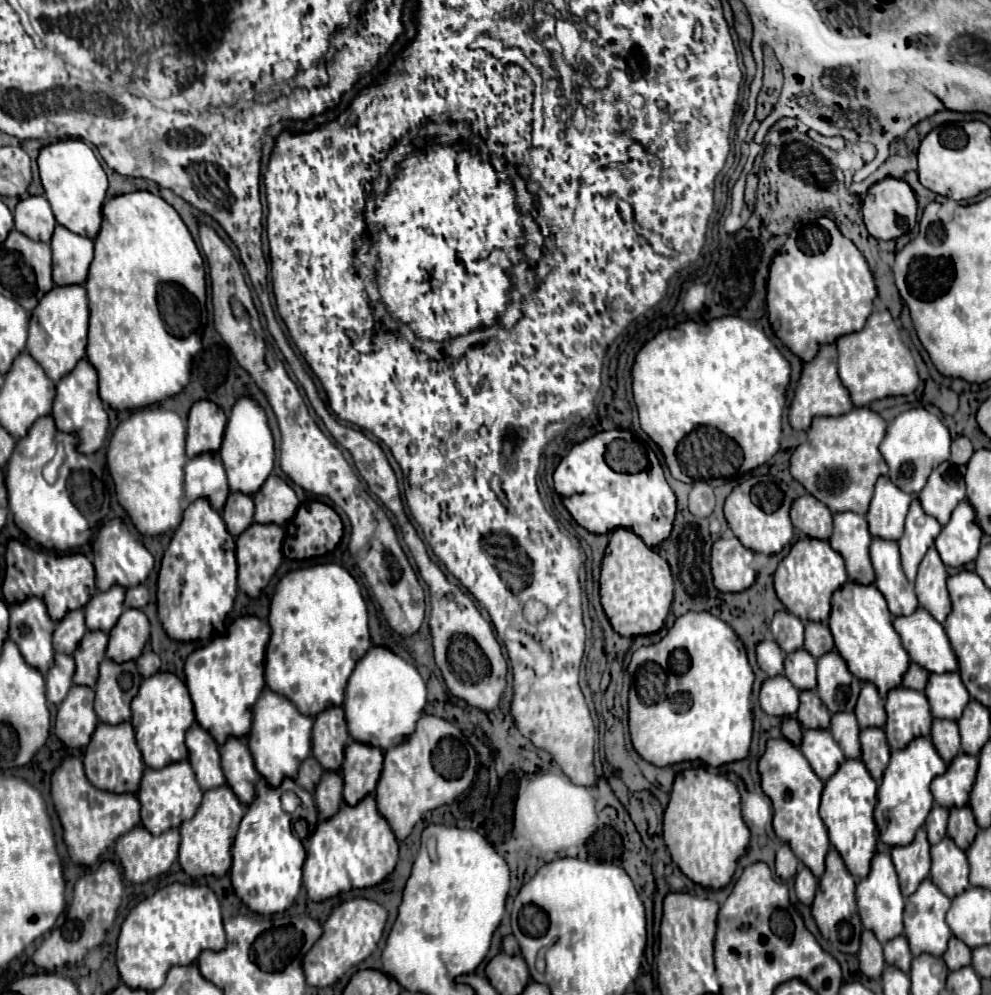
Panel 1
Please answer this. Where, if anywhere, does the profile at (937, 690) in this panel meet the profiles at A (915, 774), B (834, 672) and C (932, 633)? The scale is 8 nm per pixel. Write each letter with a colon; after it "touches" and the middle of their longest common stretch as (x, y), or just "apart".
A: apart
B: apart
C: touches (943, 672)

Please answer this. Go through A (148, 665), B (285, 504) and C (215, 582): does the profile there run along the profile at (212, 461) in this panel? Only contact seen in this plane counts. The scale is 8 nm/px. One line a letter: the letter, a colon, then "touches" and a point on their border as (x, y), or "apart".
A: apart
B: apart
C: touches (207, 501)

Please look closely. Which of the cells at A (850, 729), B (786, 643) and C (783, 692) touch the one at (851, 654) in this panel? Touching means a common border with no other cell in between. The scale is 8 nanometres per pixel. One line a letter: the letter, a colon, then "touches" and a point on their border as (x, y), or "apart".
A: apart
B: apart
C: apart

